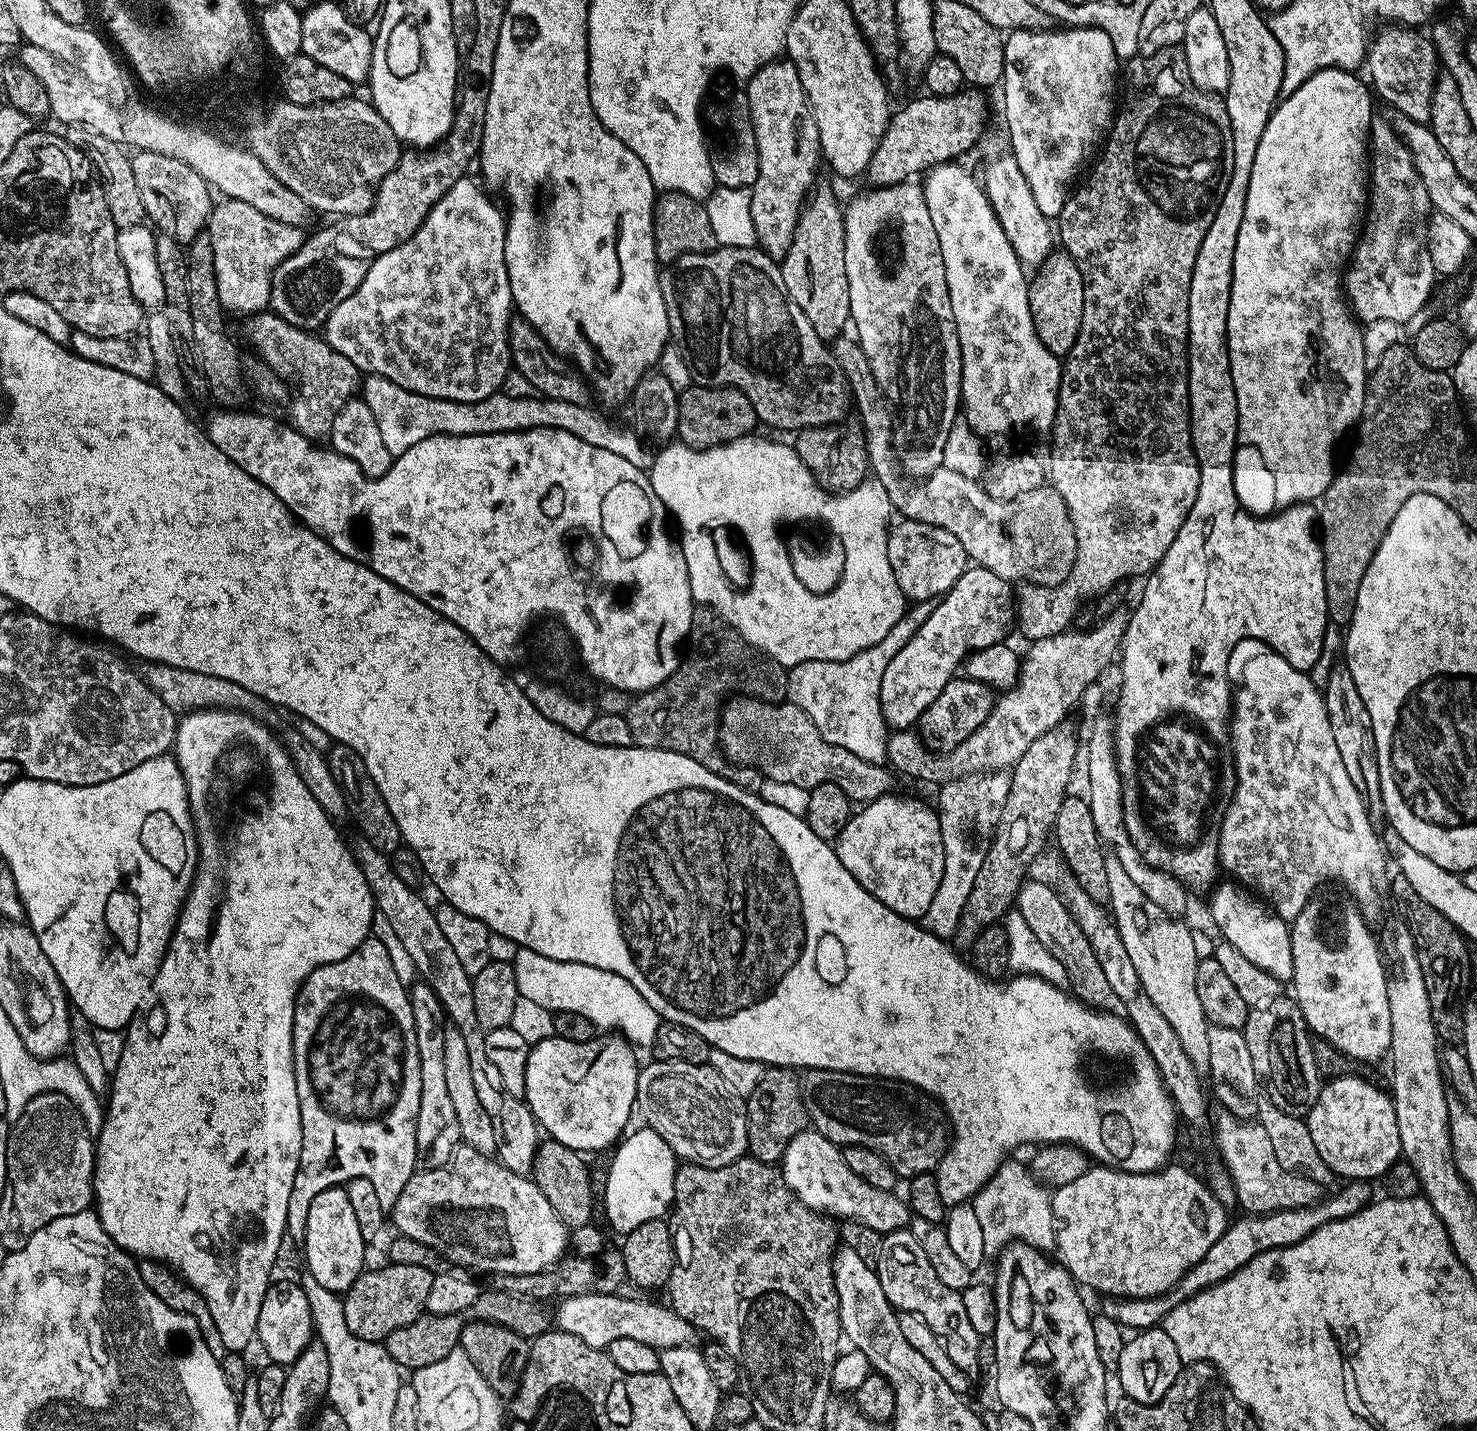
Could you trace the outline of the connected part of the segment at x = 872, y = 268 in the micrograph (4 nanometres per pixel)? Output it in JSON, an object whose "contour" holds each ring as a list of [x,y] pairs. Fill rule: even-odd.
{"contour":[[[919,183],[891,184],[888,188],[872,188],[867,191],[854,197],[844,208],[846,278],[850,278],[852,315],[850,324],[853,329],[856,327],[855,339],[870,362],[876,384],[897,412],[892,441],[896,454],[900,457],[900,466],[905,473],[923,478],[929,476],[935,468],[941,467],[944,447],[962,408],[962,354],[946,286],[944,246],[938,238],[938,230],[934,230],[924,189]],[[880,220],[897,220],[900,223],[900,261],[893,272],[887,272],[883,262],[876,257],[875,244],[876,235],[880,232]]]}

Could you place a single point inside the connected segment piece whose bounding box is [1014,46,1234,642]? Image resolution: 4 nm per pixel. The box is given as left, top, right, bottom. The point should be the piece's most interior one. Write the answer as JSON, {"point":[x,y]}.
{"point":[1122,458]}

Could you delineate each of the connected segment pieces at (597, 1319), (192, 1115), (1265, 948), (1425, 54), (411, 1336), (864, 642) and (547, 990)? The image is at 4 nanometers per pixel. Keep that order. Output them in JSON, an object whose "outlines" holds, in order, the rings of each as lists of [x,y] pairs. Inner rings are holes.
{"outlines":[[[[583,1292],[580,1296],[565,1296],[555,1305],[555,1327],[566,1334],[574,1334],[574,1338],[582,1338],[586,1346],[605,1350],[610,1342],[614,1342],[614,1338],[635,1338],[637,1342],[646,1342],[657,1350],[682,1348],[697,1343],[696,1327],[686,1322],[686,1318],[679,1316],[667,1303],[651,1304],[648,1300],[631,1300],[623,1295]]],[[[213,706],[211,708],[202,708],[179,717],[176,725],[176,740],[174,743],[174,759],[176,765],[180,768],[180,773],[184,779],[184,785],[188,791],[188,805],[192,811],[192,824],[196,828],[196,846],[198,849],[198,863],[196,866],[196,876],[192,880],[192,887],[188,889],[188,898],[184,901],[184,906],[180,910],[180,915],[176,922],[176,930],[172,934],[172,943],[168,945],[167,952],[164,953],[160,968],[156,971],[156,977],[152,980],[152,988],[144,996],[140,1003],[140,1009],[132,1017],[124,1032],[124,1049],[122,1050],[122,1062],[118,1062],[114,1075],[110,1080],[110,1095],[106,1100],[106,1111],[104,1114],[104,1124],[94,1140],[94,1151],[96,1153],[96,1171],[94,1173],[94,1211],[99,1216],[106,1234],[119,1248],[124,1248],[131,1252],[133,1257],[143,1258],[146,1260],[157,1260],[159,1264],[167,1264],[189,1288],[196,1291],[197,1297],[202,1301],[203,1307],[214,1318],[218,1326],[218,1334],[222,1334],[222,1342],[229,1353],[243,1353],[244,1347],[248,1343],[255,1341],[256,1327],[258,1326],[258,1314],[262,1307],[263,1296],[267,1292],[270,1281],[273,1279],[272,1267],[276,1264],[276,1259],[280,1256],[280,1243],[286,1237],[286,1206],[290,1206],[290,1194],[294,1186],[294,1174],[300,1165],[300,1155],[302,1154],[302,1118],[300,1117],[300,1107],[298,1106],[298,1086],[294,1078],[294,1042],[292,1041],[292,1023],[294,1022],[294,1006],[296,1005],[296,995],[300,985],[306,982],[306,978],[316,968],[321,968],[324,964],[338,962],[346,958],[358,945],[364,940],[369,939],[369,929],[372,927],[372,919],[378,915],[375,904],[372,903],[372,891],[362,874],[359,864],[356,862],[353,849],[344,845],[344,840],[340,837],[340,832],[335,828],[333,817],[328,815],[322,806],[314,798],[314,794],[306,786],[306,782],[298,774],[298,770],[292,761],[292,755],[284,746],[284,741],[279,735],[276,736],[271,727],[265,724],[263,720],[257,720],[249,712],[237,712],[235,708],[222,708]]],[[[1236,882],[1228,883],[1232,884],[1217,883],[1210,892],[1210,895],[1212,895],[1212,920],[1216,923],[1217,930],[1224,935],[1221,937],[1227,944],[1234,946],[1234,950],[1238,950],[1240,954],[1250,958],[1250,962],[1254,962],[1254,966],[1266,970],[1274,978],[1281,980],[1281,982],[1291,981],[1294,958],[1292,957],[1292,929],[1289,921],[1284,920],[1255,892]]],[[[1384,26],[1380,33],[1375,33],[1374,39],[1371,41],[1370,47],[1366,53],[1366,69],[1372,75],[1370,79],[1371,87],[1374,89],[1375,95],[1380,96],[1399,115],[1410,118],[1419,124],[1428,123],[1428,99],[1434,94],[1434,86],[1436,85],[1436,77],[1438,75],[1438,57],[1436,48],[1432,44],[1431,39],[1427,35],[1424,36],[1423,31],[1417,30],[1412,26]]],[[[491,1290],[481,1291],[478,1302],[458,1314],[442,1316],[419,1316],[410,1326],[402,1326],[402,1330],[394,1330],[383,1340],[384,1349],[394,1358],[394,1362],[404,1370],[415,1370],[422,1366],[430,1366],[446,1358],[460,1343],[460,1335],[467,1324],[497,1324],[509,1328],[525,1338],[535,1338],[549,1331],[550,1320],[544,1317],[544,1312],[535,1300],[519,1300],[510,1294],[502,1294]]],[[[749,434],[738,438],[737,440],[732,440],[729,444],[720,444],[717,448],[691,448],[685,444],[679,442],[668,442],[663,445],[664,448],[660,453],[655,453],[654,459],[650,464],[650,471],[648,472],[648,477],[650,482],[654,486],[654,494],[658,494],[658,498],[664,503],[664,510],[668,513],[669,517],[673,521],[676,520],[680,523],[680,536],[678,532],[678,543],[680,549],[682,550],[682,555],[680,560],[684,563],[685,576],[688,580],[688,596],[689,596],[689,617],[686,627],[684,627],[684,632],[680,633],[680,638],[676,642],[675,655],[673,656],[673,661],[677,666],[682,662],[687,662],[688,656],[692,656],[692,631],[695,625],[695,615],[702,613],[704,616],[712,619],[712,624],[720,624],[720,628],[728,628],[728,632],[732,632],[732,636],[736,636],[736,640],[740,640],[740,644],[744,644],[744,648],[748,648],[748,652],[752,652],[752,656],[756,656],[756,660],[768,660],[768,664],[776,664],[776,668],[780,668],[780,672],[784,672],[789,675],[791,672],[791,661],[787,660],[784,656],[788,656],[791,652],[808,652],[804,654],[847,654],[853,656],[858,654],[862,650],[866,650],[870,646],[874,646],[878,642],[882,642],[882,638],[886,638],[886,634],[890,634],[890,630],[894,630],[894,622],[898,622],[898,618],[902,618],[906,607],[906,597],[901,594],[898,582],[894,578],[894,570],[890,570],[890,558],[888,557],[888,533],[890,531],[890,525],[894,520],[894,509],[892,503],[890,502],[890,494],[886,494],[886,486],[882,486],[882,482],[878,482],[874,478],[865,478],[860,485],[855,488],[852,492],[828,492],[824,487],[814,478],[814,474],[810,469],[805,466],[802,462],[802,458],[798,458],[795,447],[791,443],[779,444],[776,440],[758,440],[754,434]],[[692,476],[709,476],[709,480],[704,480],[701,484],[692,484]],[[732,620],[744,624],[748,630],[750,630],[750,636],[754,638],[754,641],[748,640],[748,636],[744,636],[744,628],[736,628],[736,624],[732,624]]],[[[523,946],[518,948],[511,965],[522,998],[530,998],[530,1002],[546,1006],[546,1010],[552,1013],[574,1010],[574,1014],[590,1018],[597,1029],[619,1030],[625,1040],[636,1046],[651,1046],[656,1041],[662,1023],[660,1015],[654,1010],[654,1006],[650,1006],[650,1002],[646,1002],[646,998],[642,998],[642,994],[638,994],[635,984],[626,982],[626,978],[598,970],[598,966],[546,958],[546,954]]]]}

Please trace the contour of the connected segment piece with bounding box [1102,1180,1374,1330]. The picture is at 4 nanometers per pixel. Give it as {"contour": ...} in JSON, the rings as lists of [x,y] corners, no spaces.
{"contour":[[[1350,1180],[1343,1185],[1344,1192],[1336,1192],[1333,1196],[1325,1195],[1316,1204],[1302,1206],[1301,1208],[1291,1208],[1290,1210],[1278,1210],[1277,1212],[1262,1212],[1259,1214],[1241,1215],[1241,1220],[1233,1219],[1228,1228],[1206,1250],[1206,1254],[1199,1262],[1187,1272],[1168,1292],[1163,1296],[1151,1296],[1150,1298],[1108,1298],[1105,1299],[1102,1315],[1106,1318],[1114,1318],[1128,1330],[1143,1330],[1157,1327],[1167,1316],[1170,1310],[1174,1310],[1183,1300],[1191,1300],[1200,1292],[1205,1292],[1208,1288],[1213,1288],[1218,1282],[1230,1278],[1246,1262],[1250,1262],[1258,1254],[1266,1250],[1275,1248],[1285,1248],[1291,1244],[1302,1242],[1314,1230],[1326,1226],[1326,1222],[1334,1222],[1342,1218],[1350,1218],[1350,1214],[1358,1214],[1367,1204],[1371,1204],[1374,1199],[1372,1193],[1373,1185],[1367,1180]]]}

